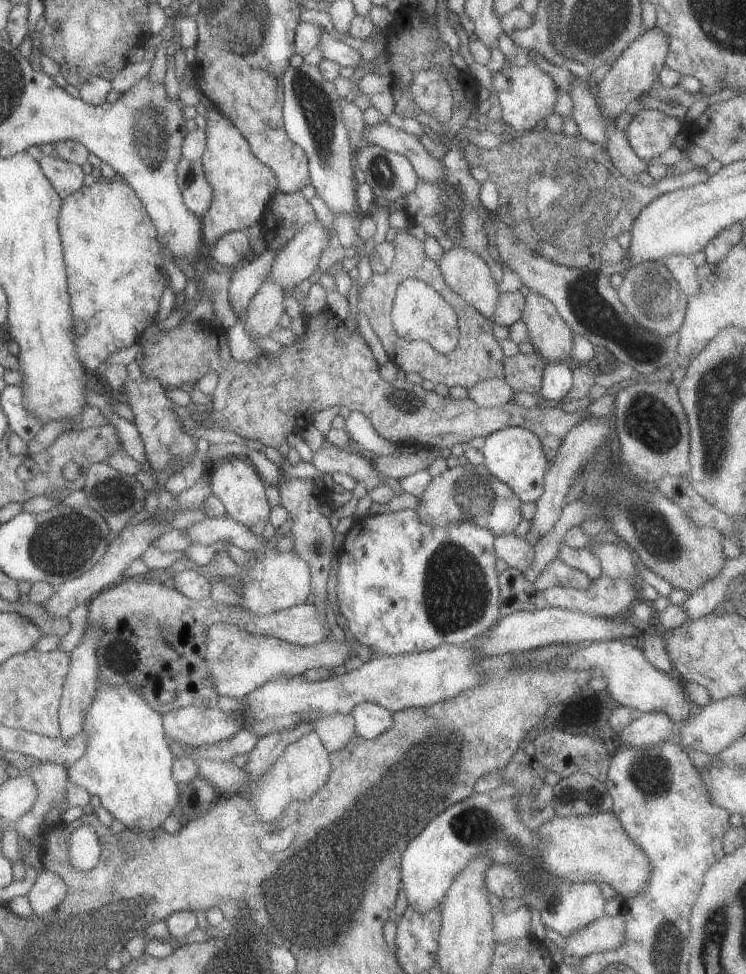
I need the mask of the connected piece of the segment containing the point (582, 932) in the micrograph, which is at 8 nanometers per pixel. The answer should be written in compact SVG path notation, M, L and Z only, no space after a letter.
M623 914L603 915L565 937L563 956L583 958L587 954L613 950L623 942Z

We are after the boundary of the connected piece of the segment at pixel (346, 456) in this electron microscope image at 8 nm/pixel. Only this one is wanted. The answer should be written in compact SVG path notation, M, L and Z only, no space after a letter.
M324 440L319 449L313 452L310 463L322 474L345 473L355 482L363 482L366 490L385 484L383 476L374 470L367 459L331 446Z

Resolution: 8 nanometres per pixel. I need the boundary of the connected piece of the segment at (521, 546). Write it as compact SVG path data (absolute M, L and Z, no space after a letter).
M513 532L494 536L492 546L497 559L501 558L507 567L519 572L523 572L533 560L531 544L527 544L525 539L517 537Z

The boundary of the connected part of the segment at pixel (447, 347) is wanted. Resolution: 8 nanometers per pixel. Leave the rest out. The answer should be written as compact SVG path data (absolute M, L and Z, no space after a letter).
M414 278L405 279L396 286L391 299L389 324L399 337L407 341L426 342L439 354L451 352L458 341L456 314L448 302L431 286Z

